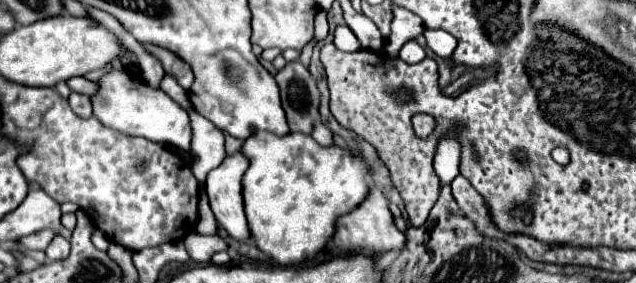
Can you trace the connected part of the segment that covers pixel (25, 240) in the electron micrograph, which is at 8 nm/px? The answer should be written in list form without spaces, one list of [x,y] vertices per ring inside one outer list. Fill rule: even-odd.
[[[40,231],[40,233],[32,233],[32,235],[26,235],[22,237],[18,243],[24,247],[24,249],[30,249],[30,251],[44,251],[48,247],[48,243],[52,241],[56,233],[52,231]]]

